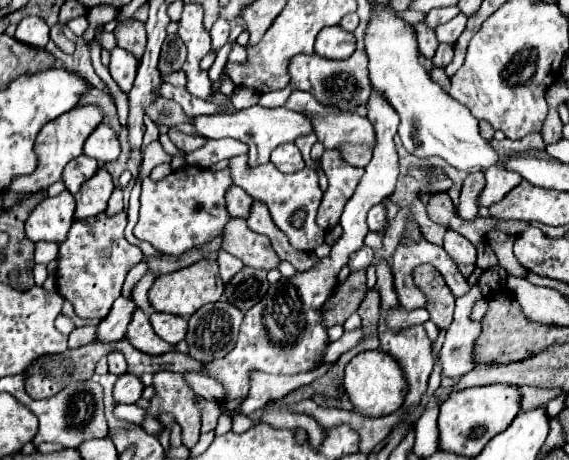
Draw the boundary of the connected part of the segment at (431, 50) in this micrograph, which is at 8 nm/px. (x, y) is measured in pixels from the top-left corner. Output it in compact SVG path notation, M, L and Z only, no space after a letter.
M415 26L417 30L417 42L419 42L419 50L423 52L423 56L431 58L435 54L435 48L439 46L437 38L435 38L435 32L427 26Z

